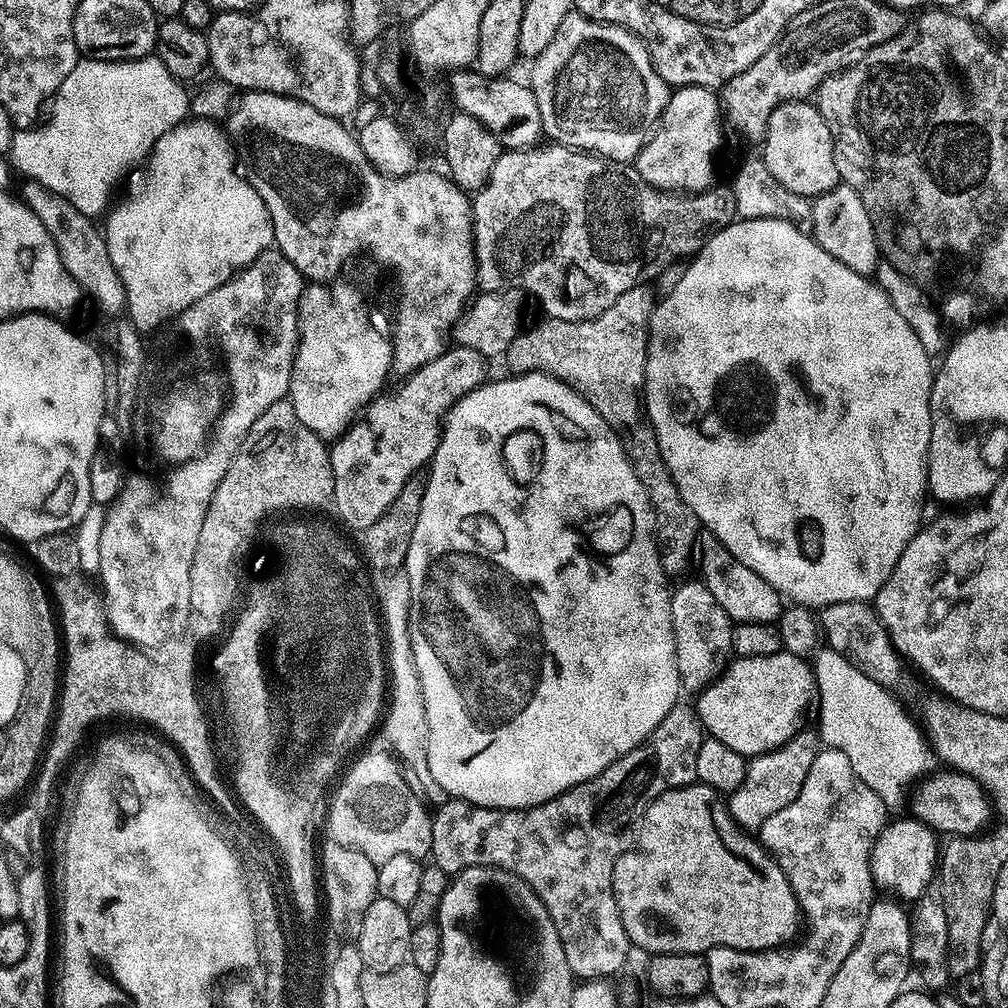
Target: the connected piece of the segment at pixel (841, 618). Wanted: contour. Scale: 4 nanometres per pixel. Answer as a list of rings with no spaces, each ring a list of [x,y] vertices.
[[[855,600],[854,602],[838,602],[819,609],[818,627],[826,641],[827,647],[842,654],[862,674],[874,678],[884,688],[896,690],[900,679],[904,676],[905,661],[892,644],[886,626],[871,603]]]

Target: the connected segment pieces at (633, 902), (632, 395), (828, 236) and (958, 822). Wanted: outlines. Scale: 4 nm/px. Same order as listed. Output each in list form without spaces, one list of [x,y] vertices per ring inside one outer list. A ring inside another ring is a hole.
[[[699,782],[687,784],[684,788],[672,788],[670,791],[662,793],[653,804],[648,805],[644,815],[638,821],[635,832],[636,848],[629,847],[620,855],[614,866],[614,878],[612,879],[618,914],[622,918],[622,926],[626,926],[629,945],[636,947],[637,944],[642,951],[648,952],[647,954],[661,956],[694,954],[698,956],[707,954],[711,948],[737,948],[747,952],[764,952],[767,948],[781,947],[793,939],[791,936],[795,934],[796,926],[798,928],[801,925],[802,913],[800,907],[797,906],[796,896],[792,893],[792,887],[784,871],[779,868],[775,858],[766,851],[759,839],[752,837],[751,840],[748,837],[751,835],[733,822],[732,815],[728,812],[728,805],[722,799],[721,793],[715,792],[710,786]]]
[[[636,284],[614,306],[610,306],[602,314],[592,320],[582,322],[566,322],[565,320],[541,319],[541,324],[536,324],[532,329],[521,331],[520,335],[510,342],[508,351],[504,353],[503,363],[508,363],[508,372],[523,374],[526,372],[543,372],[562,383],[570,385],[575,392],[616,431],[616,437],[622,442],[626,458],[630,466],[634,466],[634,474],[638,474],[638,482],[646,490],[650,498],[650,506],[656,513],[656,542],[660,553],[660,564],[664,567],[669,577],[675,578],[683,574],[692,564],[692,547],[696,536],[702,531],[700,520],[686,506],[682,494],[678,494],[678,486],[674,486],[670,470],[658,450],[658,438],[654,434],[648,414],[644,410],[644,367],[648,353],[648,319],[652,317],[654,307],[653,289],[648,284]]]
[[[843,182],[831,188],[826,194],[812,200],[812,239],[826,250],[826,254],[834,254],[838,262],[850,266],[858,274],[871,277],[882,261],[880,247],[874,238],[874,226],[866,206],[862,206],[862,198],[849,184]]]
[[[939,770],[933,771],[925,775],[911,789],[911,815],[940,834],[948,832],[947,834],[958,836],[977,835],[987,825],[985,823],[990,814],[992,815],[992,806],[987,793],[976,780],[968,775],[948,775],[952,776],[943,776]]]

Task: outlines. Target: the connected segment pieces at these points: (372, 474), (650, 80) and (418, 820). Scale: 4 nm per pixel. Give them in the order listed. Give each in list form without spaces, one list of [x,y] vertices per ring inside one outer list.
[[[461,344],[445,348],[441,356],[434,358],[434,362],[426,362],[426,366],[407,376],[397,392],[390,393],[388,397],[381,394],[371,400],[352,427],[331,445],[334,474],[331,503],[336,504],[336,512],[341,520],[339,523],[345,529],[369,528],[378,522],[378,518],[382,518],[382,514],[388,512],[390,502],[398,498],[398,490],[402,490],[410,477],[417,475],[438,450],[440,433],[444,430],[444,421],[452,407],[466,398],[466,394],[485,383],[487,376],[484,375],[488,372],[488,364],[489,361],[478,350],[470,350]]]
[[[575,10],[569,12],[566,18],[562,18],[562,26],[558,26],[558,34],[554,34],[554,38],[550,38],[550,46],[546,46],[546,50],[542,50],[542,54],[535,57],[531,64],[532,80],[530,79],[530,87],[538,102],[538,114],[540,115],[540,127],[543,135],[549,141],[564,144],[567,148],[574,148],[578,152],[595,153],[595,155],[613,162],[635,161],[637,154],[659,125],[660,115],[668,105],[670,85],[661,78],[658,70],[654,70],[652,59],[648,53],[648,45],[633,32],[628,31],[627,28],[621,28],[619,24],[603,24],[600,20],[591,20]]]
[[[368,752],[361,760],[351,761],[331,797],[326,817],[331,843],[366,854],[377,866],[398,854],[424,858],[432,850],[429,809],[402,771],[397,757],[385,752]]]

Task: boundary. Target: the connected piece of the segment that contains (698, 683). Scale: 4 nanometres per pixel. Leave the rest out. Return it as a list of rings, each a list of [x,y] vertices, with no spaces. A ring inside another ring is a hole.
[[[703,582],[684,584],[672,592],[672,625],[680,683],[685,689],[703,689],[712,683],[730,663],[734,622],[714,602],[714,594]]]

